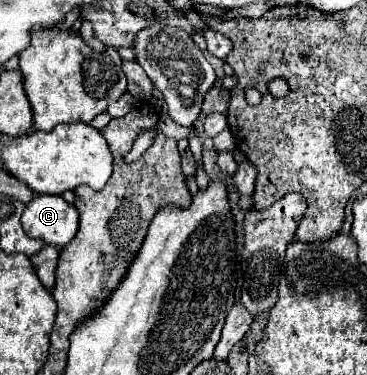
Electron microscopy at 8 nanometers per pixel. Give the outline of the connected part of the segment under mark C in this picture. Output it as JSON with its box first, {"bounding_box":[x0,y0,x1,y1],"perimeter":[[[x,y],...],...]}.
{"bounding_box":[21,196,79,246],"perimeter":[[[35,196],[21,216],[23,230],[53,246],[65,246],[79,228],[79,212],[61,196]]]}

